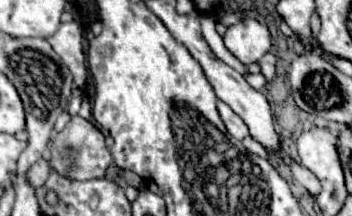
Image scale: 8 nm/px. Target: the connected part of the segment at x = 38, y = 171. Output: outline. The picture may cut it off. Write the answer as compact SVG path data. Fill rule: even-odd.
M39 160L39 162L35 162L33 166L31 166L31 170L29 170L29 180L31 180L31 184L35 186L35 188L39 188L39 186L43 186L45 184L45 180L49 178L49 174L51 174L51 166L49 166L49 162L47 160Z

